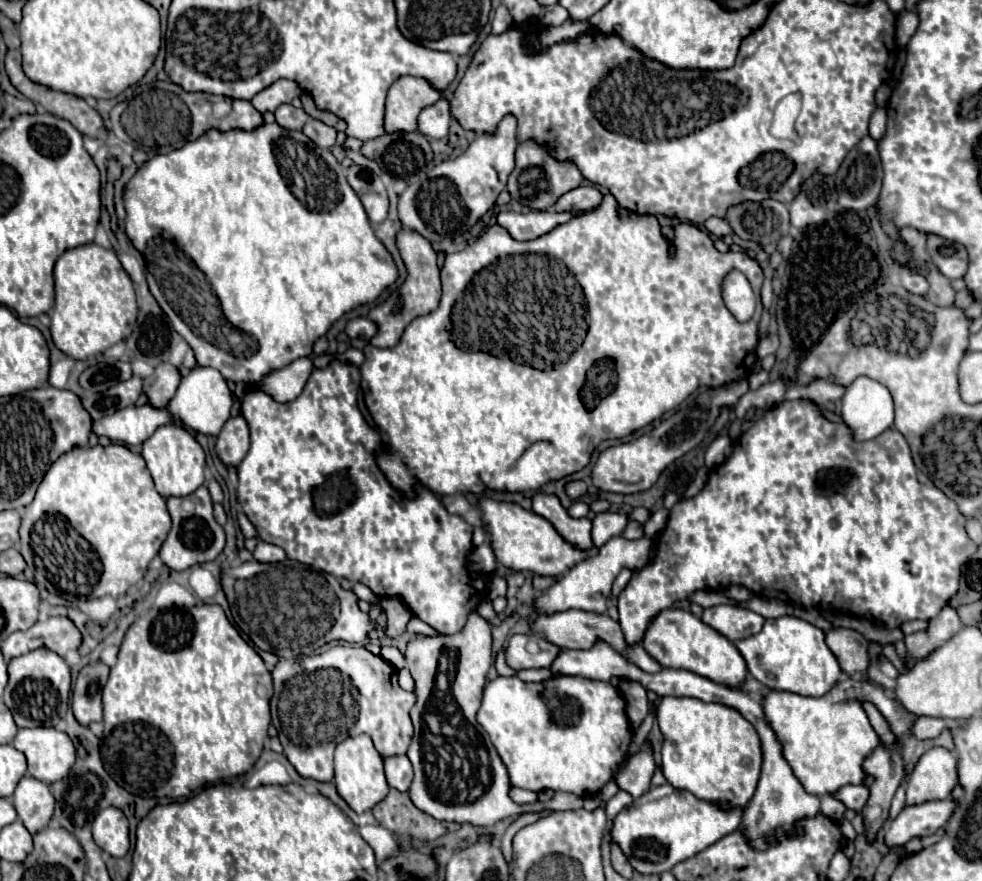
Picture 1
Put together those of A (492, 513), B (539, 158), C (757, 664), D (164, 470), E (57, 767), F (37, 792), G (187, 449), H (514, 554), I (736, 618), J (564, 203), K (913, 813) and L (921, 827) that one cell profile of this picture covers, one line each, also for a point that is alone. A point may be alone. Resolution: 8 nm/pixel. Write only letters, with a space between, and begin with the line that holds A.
A H
B
C
D G
E
F
I
J
K L

